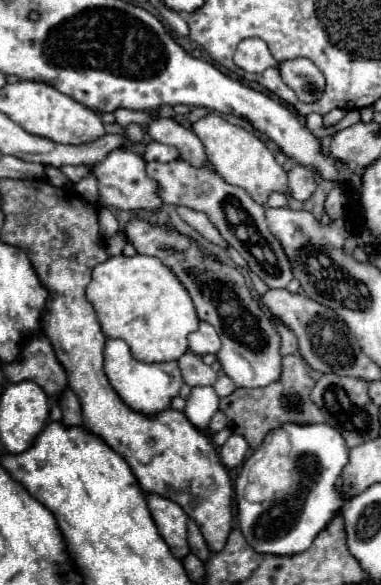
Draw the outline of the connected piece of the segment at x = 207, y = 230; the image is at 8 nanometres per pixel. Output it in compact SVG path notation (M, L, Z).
M177 208L179 216L189 224L193 226L201 236L205 236L207 240L211 240L213 244L221 246L223 250L227 250L227 240L221 236L221 232L211 224L211 220L203 214L203 212L195 212L195 210L189 210L189 208Z

